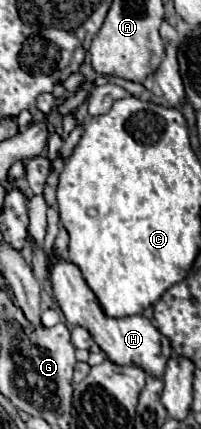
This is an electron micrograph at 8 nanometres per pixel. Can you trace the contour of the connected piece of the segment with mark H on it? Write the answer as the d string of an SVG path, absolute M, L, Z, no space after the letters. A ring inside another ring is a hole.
M56 260L54 262L54 266L50 270L50 280L52 280L54 296L56 296L58 304L60 304L66 320L70 324L84 326L92 334L96 344L106 352L106 356L114 364L124 366L124 364L132 362L132 364L142 366L150 376L162 378L166 362L172 356L172 346L170 346L170 340L164 334L160 334L158 328L154 328L152 322L144 314L124 316L124 318L106 316L102 312L98 300L96 300L96 294L90 290L86 280L82 278L80 270L74 264L70 264L68 260Z

